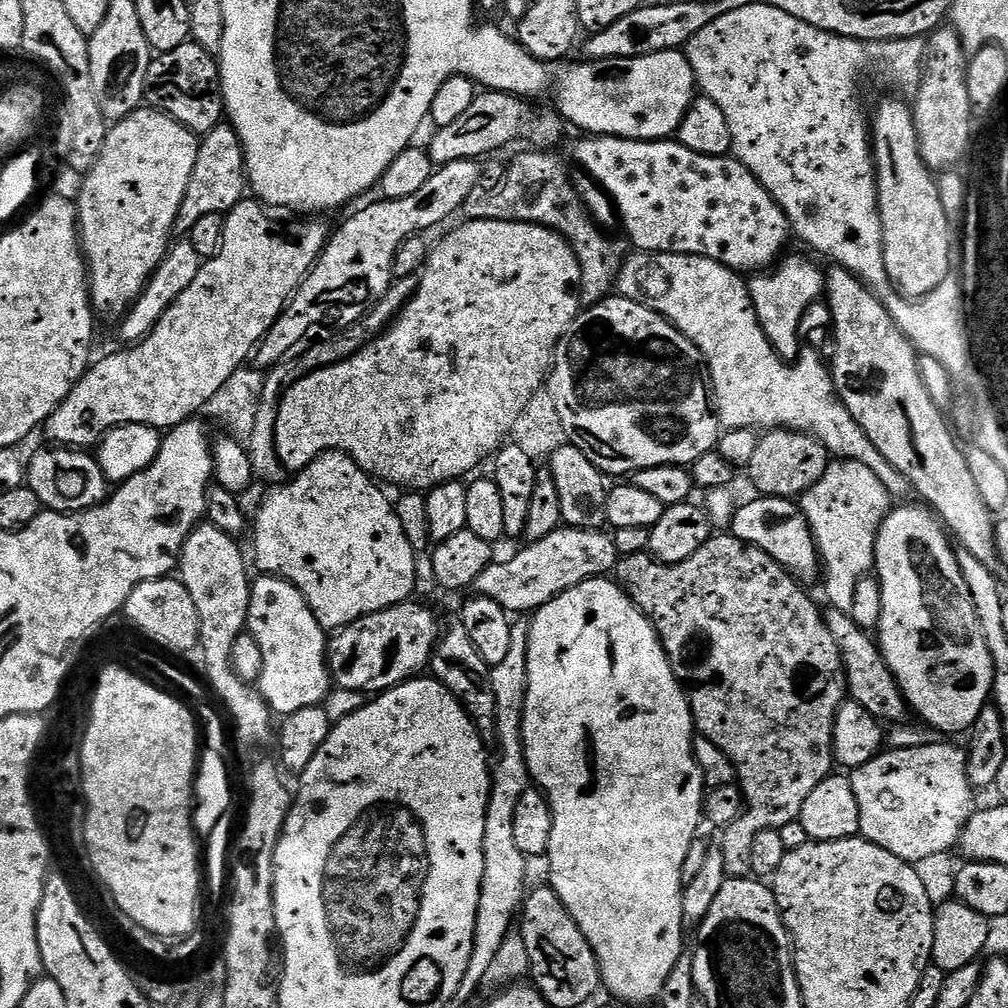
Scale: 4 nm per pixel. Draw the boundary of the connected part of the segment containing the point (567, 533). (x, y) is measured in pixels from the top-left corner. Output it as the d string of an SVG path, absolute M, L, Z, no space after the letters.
M561 526L546 538L524 546L528 548L522 549L513 560L508 560L505 564L499 564L499 562L489 564L486 571L475 580L475 591L479 595L488 596L491 600L498 602L508 609L509 613L535 613L536 609L544 604L549 604L554 597L561 596L567 588L572 588L575 584L581 584L584 580L604 578L615 573L616 565L620 563L622 553L616 549L615 539L609 533L607 536L606 533L607 531L604 530Z

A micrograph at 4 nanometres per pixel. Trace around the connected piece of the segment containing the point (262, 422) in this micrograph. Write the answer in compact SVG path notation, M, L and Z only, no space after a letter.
M367 315L360 323L352 325L351 328L345 328L339 334L329 336L332 337L325 344L309 343L303 349L305 352L301 356L293 355L291 358L285 358L280 363L272 365L270 371L265 375L262 402L258 402L258 418L254 418L254 434L246 441L248 457L252 460L252 471L259 479L261 476L264 480L272 480L279 472L282 472L282 465L276 457L276 410L280 406L280 399L299 380L306 378L311 372L317 372L319 368L329 368L331 364L342 362L369 343L373 339L370 317Z

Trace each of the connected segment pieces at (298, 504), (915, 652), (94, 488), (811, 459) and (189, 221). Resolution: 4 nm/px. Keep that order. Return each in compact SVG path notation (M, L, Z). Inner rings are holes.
M335 450L325 452L293 480L296 480L293 484L274 489L256 516L256 564L261 568L259 571L289 580L306 598L310 610L314 610L325 630L345 628L363 616L405 603L416 586L418 554L410 542L406 542L393 501L384 497L385 489L363 472L351 456Z
M916 504L893 507L876 535L874 572L882 594L878 617L880 652L915 715L917 712L930 727L940 732L967 733L994 692L992 655L949 533L931 508Z
M64 446L55 450L57 452L36 452L26 464L27 487L38 494L41 505L54 512L70 513L86 512L105 503L110 495L110 481L100 469L99 459L84 450L69 450Z
M768 430L758 439L758 450L746 466L752 484L764 498L796 498L819 482L830 463L828 448L810 432Z
M221 122L213 132L207 133L205 140L208 141L199 145L194 174L190 178L186 198L176 219L176 228L184 231L184 234L191 233L192 227L202 218L219 217L231 212L234 206L238 206L245 199L246 189L249 187L244 166L244 147L240 145L235 130L227 123Z

